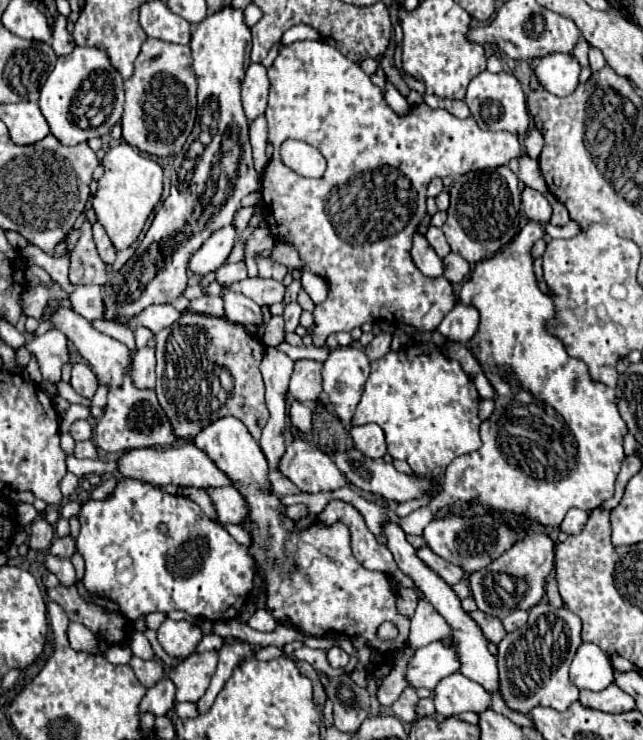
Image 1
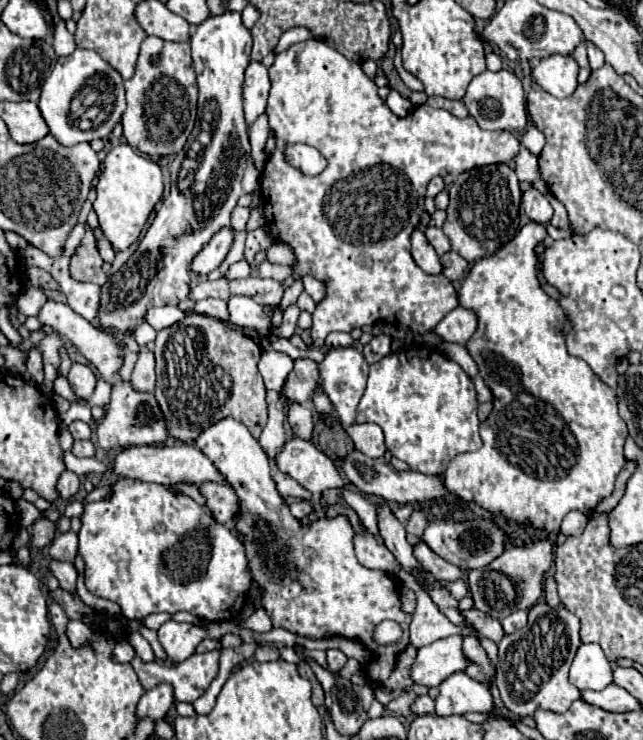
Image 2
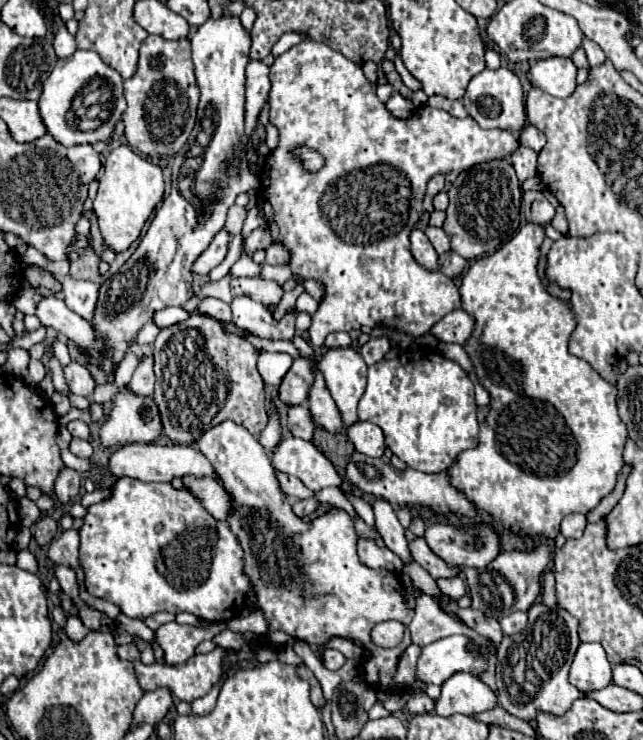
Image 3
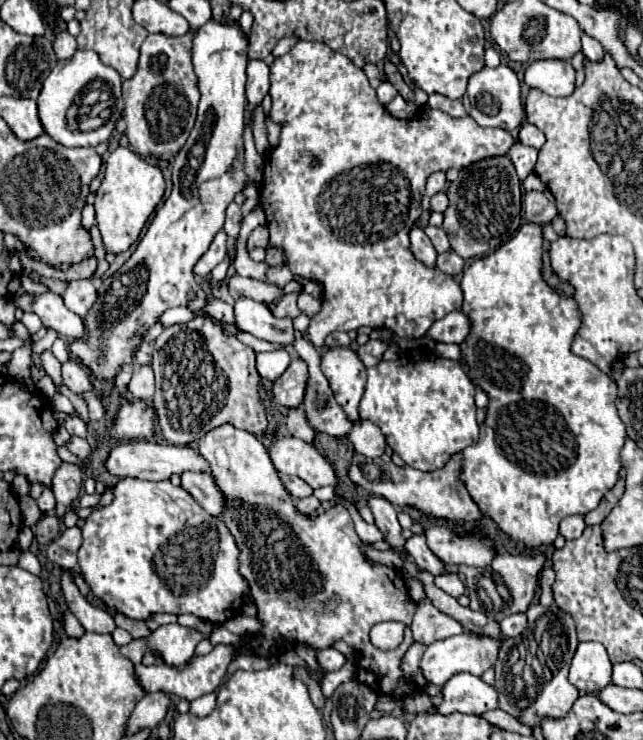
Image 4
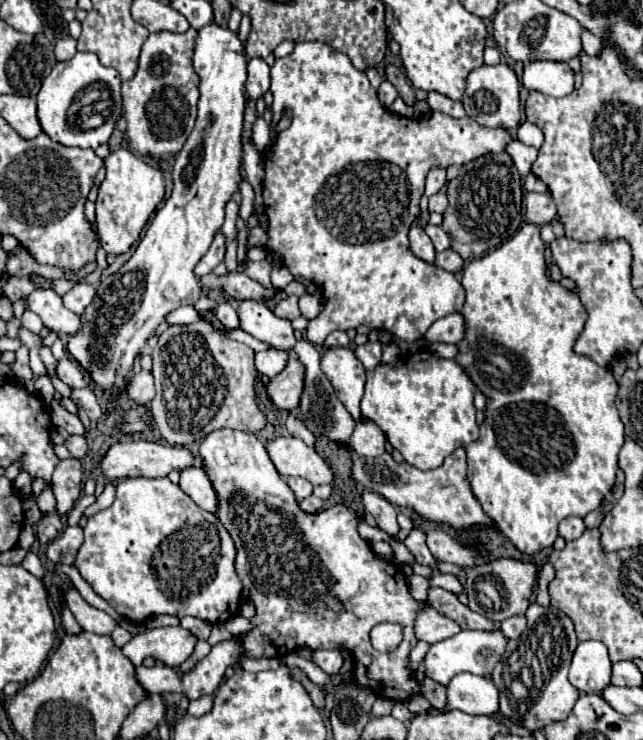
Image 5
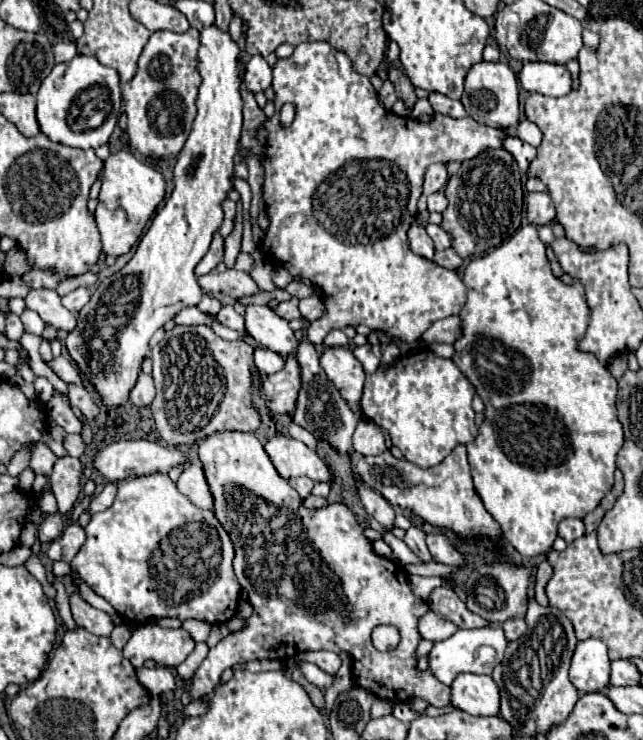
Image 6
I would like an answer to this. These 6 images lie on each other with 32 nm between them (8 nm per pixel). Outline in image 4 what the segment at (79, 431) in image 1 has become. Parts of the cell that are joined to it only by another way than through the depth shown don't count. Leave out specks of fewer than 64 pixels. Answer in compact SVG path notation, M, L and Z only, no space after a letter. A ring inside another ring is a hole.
M52 410L54 416L56 416L56 422L60 426L64 426L72 436L80 436L80 438L86 438L88 430L86 430L86 424L78 418L78 416L72 416L72 414L64 414L64 412L58 412L58 410Z

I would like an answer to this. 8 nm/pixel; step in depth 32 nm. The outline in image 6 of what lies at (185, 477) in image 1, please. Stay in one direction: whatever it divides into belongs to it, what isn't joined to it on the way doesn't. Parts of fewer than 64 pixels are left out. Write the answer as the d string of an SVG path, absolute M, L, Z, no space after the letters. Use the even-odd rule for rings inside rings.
M118 440L112 442L108 446L104 446L102 450L98 450L92 458L94 468L110 482L120 482L126 480L128 476L144 476L144 474L154 474L154 472L168 472L172 466L176 464L186 464L188 458L186 454L182 454L178 448L172 446L160 446L156 442L150 440Z

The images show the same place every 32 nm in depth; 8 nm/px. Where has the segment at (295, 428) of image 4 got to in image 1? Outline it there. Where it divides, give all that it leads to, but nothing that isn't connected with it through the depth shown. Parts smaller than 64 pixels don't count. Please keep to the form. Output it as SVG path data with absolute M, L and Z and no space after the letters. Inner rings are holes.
M294 400L290 404L290 422L292 422L292 426L296 426L300 436L306 436L312 430L312 412L308 410L306 404Z

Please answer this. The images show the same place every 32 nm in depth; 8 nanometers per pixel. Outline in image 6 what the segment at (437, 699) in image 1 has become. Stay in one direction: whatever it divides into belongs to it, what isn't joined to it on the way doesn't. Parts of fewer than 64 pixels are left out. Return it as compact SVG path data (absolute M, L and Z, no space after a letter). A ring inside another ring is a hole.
M460 674L452 686L452 704L472 716L498 716L500 692L492 676Z

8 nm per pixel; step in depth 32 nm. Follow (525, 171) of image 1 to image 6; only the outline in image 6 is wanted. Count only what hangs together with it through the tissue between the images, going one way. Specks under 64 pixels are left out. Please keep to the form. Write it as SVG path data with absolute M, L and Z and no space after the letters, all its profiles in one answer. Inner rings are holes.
M506 134L506 138L502 140L502 146L516 158L520 170L526 170L530 166L530 162L536 158L536 148L522 142L518 136L510 136Z

